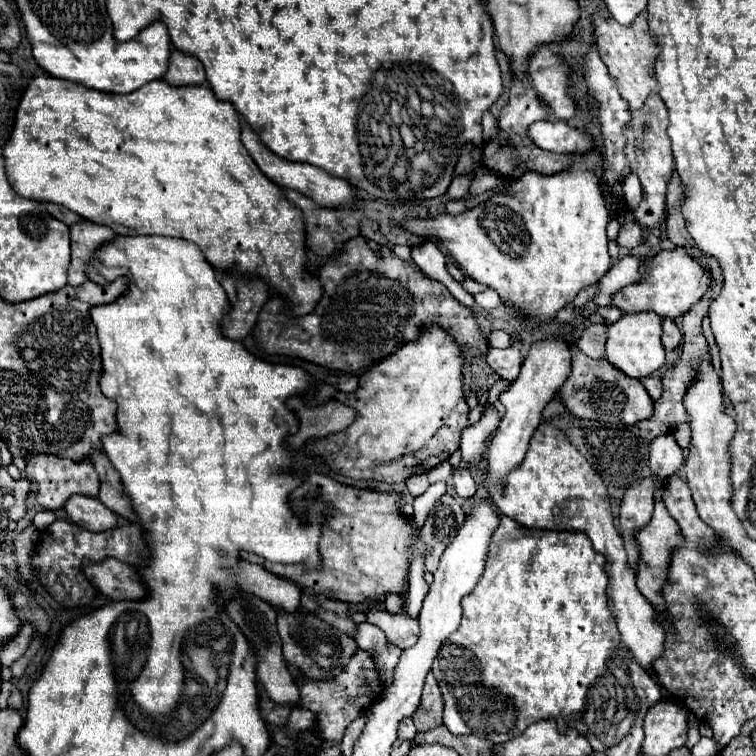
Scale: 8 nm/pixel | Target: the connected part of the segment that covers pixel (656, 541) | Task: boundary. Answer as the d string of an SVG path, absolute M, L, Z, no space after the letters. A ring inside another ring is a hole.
M663 487L655 489L655 511L653 511L653 519L647 527L643 527L637 533L637 543L641 547L641 555L643 555L643 563L647 567L639 567L637 571L637 587L639 591L647 597L647 601L665 615L665 601L663 601L663 585L667 581L667 569L671 563L671 553L675 553L679 547L683 547L683 533L677 525L677 521L667 513L665 505L663 505Z

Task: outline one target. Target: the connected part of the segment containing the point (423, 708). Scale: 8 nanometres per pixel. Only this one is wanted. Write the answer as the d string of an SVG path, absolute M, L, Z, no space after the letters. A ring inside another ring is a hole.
M431 673L425 679L423 699L421 699L419 709L413 713L413 723L419 733L431 731L443 723L443 697L441 697L437 681Z

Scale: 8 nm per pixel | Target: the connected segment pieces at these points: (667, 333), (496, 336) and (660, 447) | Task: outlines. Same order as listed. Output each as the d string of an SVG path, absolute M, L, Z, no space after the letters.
M663 319L663 337L661 339L663 339L665 351L675 351L681 345L683 335L673 319Z
M499 329L491 331L491 335L489 335L489 347L507 347L509 341L511 341L511 337Z
M661 435L651 441L649 449L649 463L653 475L659 479L667 479L673 473L677 473L683 465L683 451L675 443L673 435Z

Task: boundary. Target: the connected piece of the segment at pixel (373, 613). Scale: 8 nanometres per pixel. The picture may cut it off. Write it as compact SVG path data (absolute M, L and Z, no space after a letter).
M369 609L367 619L369 619L369 623L383 629L391 643L395 643L403 649L415 645L415 641L419 637L419 625L405 613L405 609L401 609L401 613L397 613L397 615L387 613L385 609Z

